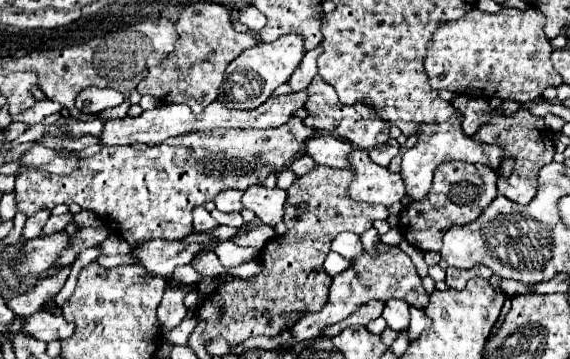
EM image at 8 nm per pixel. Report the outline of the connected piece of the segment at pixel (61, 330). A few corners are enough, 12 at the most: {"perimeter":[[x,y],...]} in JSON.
{"perimeter":[[33,313],[23,331],[49,341],[69,339],[75,325],[53,313]]}

